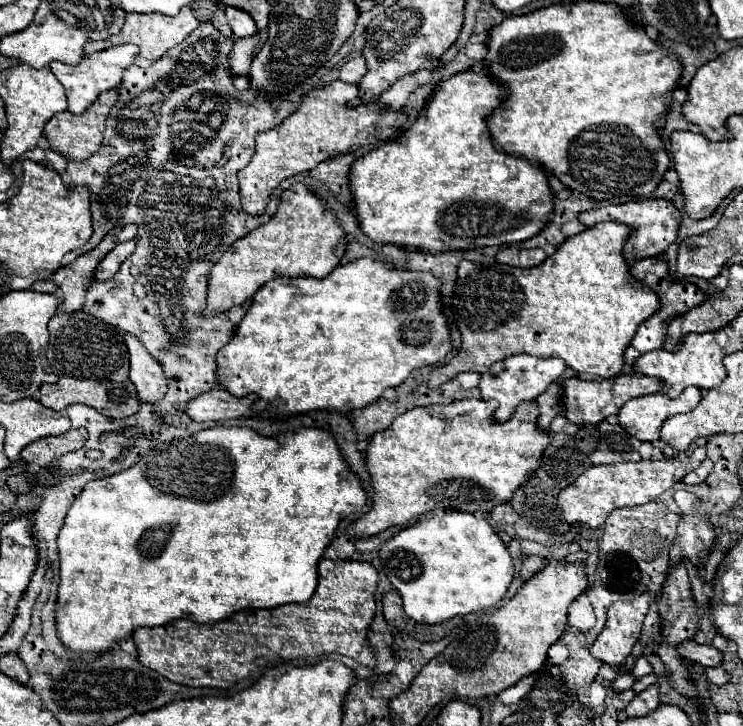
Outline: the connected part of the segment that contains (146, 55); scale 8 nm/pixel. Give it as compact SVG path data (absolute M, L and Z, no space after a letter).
M190 7L182 9L176 17L168 17L168 15L162 15L162 13L128 13L128 17L124 21L124 27L120 29L120 33L108 37L104 41L88 41L84 45L84 55L90 55L94 51L104 51L106 47L112 47L112 45L134 43L140 49L140 53L136 57L136 65L148 67L150 63L154 63L156 59L160 59L168 49L172 49L174 45L182 43L196 27L198 27L198 19L194 17L194 13L192 13Z

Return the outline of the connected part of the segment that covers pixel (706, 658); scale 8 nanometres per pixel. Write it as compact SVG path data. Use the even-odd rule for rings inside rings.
M686 641L684 645L678 647L678 651L682 657L702 663L706 667L716 667L722 663L722 653L718 649L714 649L712 645L698 645L696 641Z

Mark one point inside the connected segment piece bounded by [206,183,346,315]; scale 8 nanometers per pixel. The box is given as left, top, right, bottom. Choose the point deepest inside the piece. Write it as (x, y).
(304, 237)

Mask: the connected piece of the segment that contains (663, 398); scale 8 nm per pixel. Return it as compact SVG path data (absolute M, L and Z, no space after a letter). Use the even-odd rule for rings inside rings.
M688 387L676 399L670 399L664 393L652 393L638 399L630 399L624 409L618 413L620 425L636 437L638 441L658 441L662 423L676 415L692 411L702 399L698 387Z

